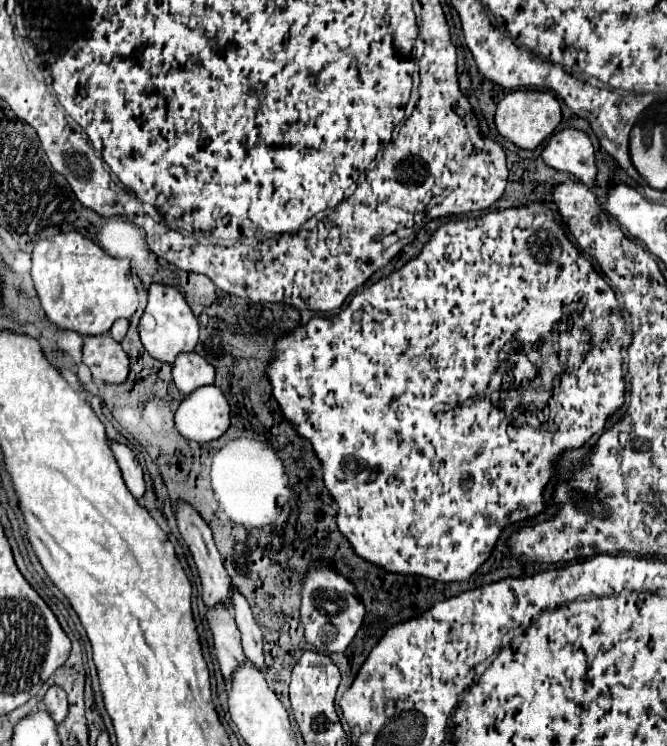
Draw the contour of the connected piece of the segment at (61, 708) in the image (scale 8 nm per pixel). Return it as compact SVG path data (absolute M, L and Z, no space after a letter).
M52 685L46 693L46 697L42 699L42 705L44 705L44 711L54 719L56 725L60 725L68 715L68 699L66 699L66 693L62 687Z

